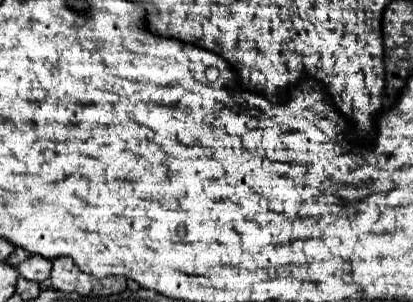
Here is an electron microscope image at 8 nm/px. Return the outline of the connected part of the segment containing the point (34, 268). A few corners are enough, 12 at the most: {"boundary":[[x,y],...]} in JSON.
{"boundary":[[31,255],[17,269],[29,281],[51,275],[51,261]]}

